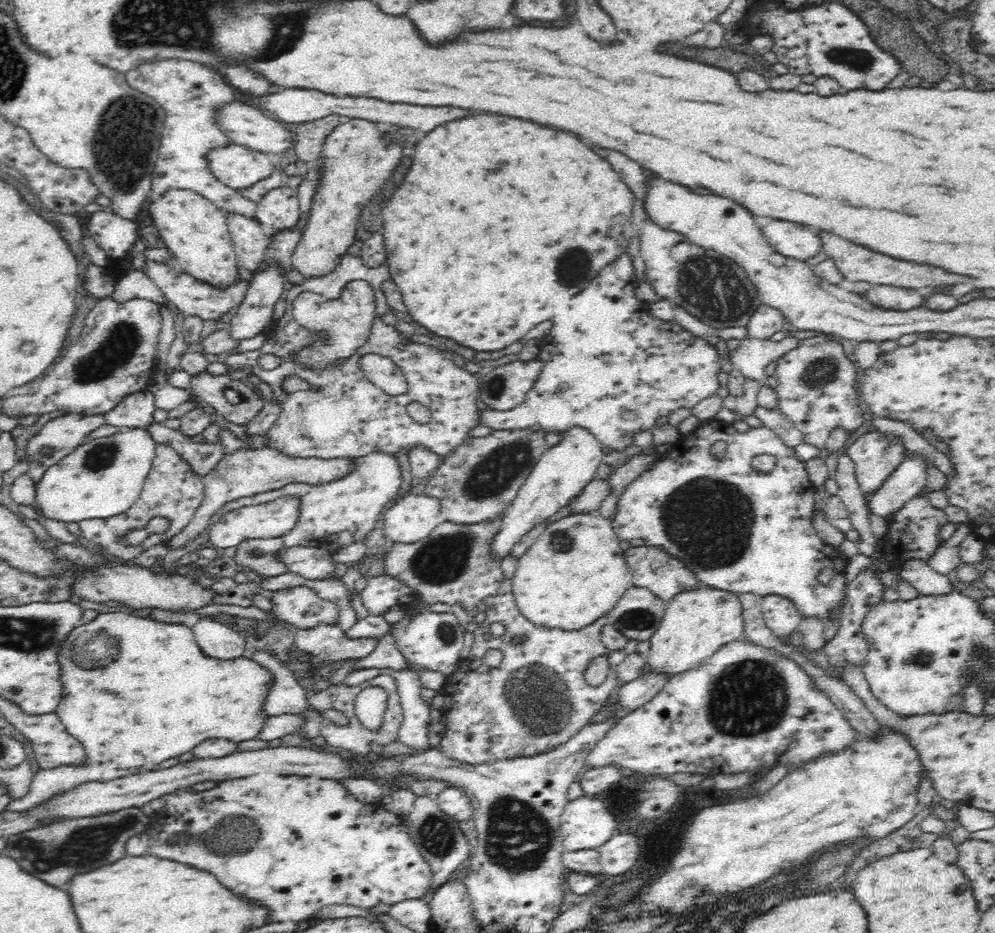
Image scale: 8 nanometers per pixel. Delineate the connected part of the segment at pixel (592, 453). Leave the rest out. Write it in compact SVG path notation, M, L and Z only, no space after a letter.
M578 425L564 431L563 435L564 438L549 448L534 464L532 472L506 508L504 526L497 536L497 551L500 555L506 556L511 553L512 545L516 544L521 536L532 530L539 522L571 504L594 480L598 468L602 466L607 449L588 427Z

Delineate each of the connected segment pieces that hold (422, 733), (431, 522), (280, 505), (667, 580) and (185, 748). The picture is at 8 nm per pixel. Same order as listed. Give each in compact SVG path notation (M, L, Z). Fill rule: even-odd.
M369 668L366 670L359 670L358 672L350 673L346 678L346 684L348 686L358 686L364 681L370 680L380 674L389 674L392 678L396 679L398 694L404 708L404 719L401 722L397 741L406 746L406 748L412 748L412 750L430 750L432 741L430 741L430 730L432 730L432 718L434 718L434 708L428 704L428 701L422 698L422 684L418 679L417 671L412 668L403 668L394 670L392 668Z
M426 493L404 495L384 516L385 535L395 543L418 542L445 520L442 499Z
M295 494L281 496L269 503L222 512L208 530L210 542L218 548L230 548L230 546L238 547L250 539L282 537L296 528L300 514L302 514L302 495Z
M632 547L625 551L635 585L648 587L662 599L670 600L682 589L700 586L696 576L660 547Z
M112 612L112 613L100 613L94 622L90 624L84 624L80 628L74 628L70 638L66 640L64 648L61 652L61 663L64 667L64 676L66 682L66 700L62 700L62 704L58 707L56 713L60 715L60 719L70 734L74 734L74 737L78 738L82 743L85 750L85 756L83 760L74 764L61 764L52 768L41 768L40 771L34 776L28 792L24 796L16 797L13 804L7 810L28 810L28 808L34 808L36 804L44 802L46 798L50 798L52 794L56 792L62 792L62 790L68 790L68 788L74 788L78 784L84 784L84 782L110 782L117 778L122 778L137 773L146 771L155 771L155 767L168 760L168 758L174 758L191 752L200 746L204 740L208 738L226 738L228 740L234 740L236 742L244 742L244 740L258 739L258 736L264 732L266 728L266 720L271 716L266 711L266 702L268 702L268 696L276 684L276 675L262 665L262 663L254 660L253 658L246 658L246 656L237 656L231 659L222 659L217 656L210 656L196 640L194 636L194 629L186 624L170 624L164 622L158 622L149 617L133 616L124 612ZM96 642L96 648L90 650L90 646Z

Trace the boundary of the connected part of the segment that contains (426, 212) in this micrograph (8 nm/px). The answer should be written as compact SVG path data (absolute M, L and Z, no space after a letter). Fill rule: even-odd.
M480 112L480 114L468 114L456 120L448 120L434 130L430 130L424 140L420 140L414 148L414 158L412 158L412 168L406 174L402 186L392 192L390 202L382 210L384 218L384 238L386 238L386 250L392 256L388 260L392 264L392 280L400 286L400 292L404 294L404 301L407 305L407 312L416 323L426 327L428 330L440 337L450 336L458 340L458 344L472 346L475 350L500 350L505 346L520 341L522 336L526 336L528 330L532 330L536 324L551 320L554 324L564 324L572 320L570 312L574 308L572 296L580 290L586 288L582 284L586 272L590 276L596 276L600 264L604 266L614 256L623 251L620 244L624 245L624 240L620 236L602 236L610 234L604 230L612 228L612 218L622 216L624 220L631 220L633 214L632 192L630 188L622 182L620 174L612 168L612 164L596 154L592 148L588 148L578 134L572 130L548 126L548 124L538 124L532 120L516 118L516 116L504 116L504 114L492 114L492 112ZM484 172L516 172L516 174L484 174Z

